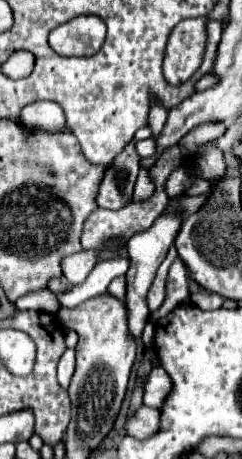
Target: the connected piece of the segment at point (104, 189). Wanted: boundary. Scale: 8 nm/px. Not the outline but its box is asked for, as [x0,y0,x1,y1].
[96,127,152,209]

